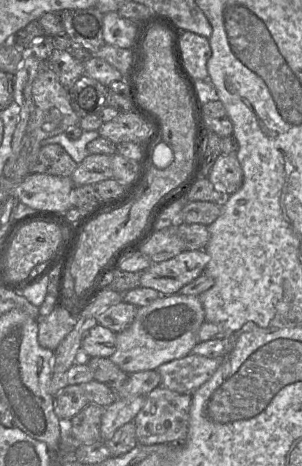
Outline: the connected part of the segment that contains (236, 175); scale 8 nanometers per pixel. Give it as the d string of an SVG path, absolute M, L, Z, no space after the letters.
M221 154L214 162L208 179L226 195L237 192L243 184L243 170L236 154Z

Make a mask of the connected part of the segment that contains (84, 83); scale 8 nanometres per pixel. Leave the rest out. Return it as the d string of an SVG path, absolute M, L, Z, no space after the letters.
M86 74L68 89L72 109L81 119L108 106L109 88Z

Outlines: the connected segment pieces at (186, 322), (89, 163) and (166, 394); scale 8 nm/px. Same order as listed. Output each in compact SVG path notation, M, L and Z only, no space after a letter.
M161 296L148 306L139 307L132 324L116 336L116 351L110 359L124 372L156 370L160 365L191 353L198 344L198 331L205 312L198 296Z
M89 154L71 175L74 186L95 185L110 178L113 178L111 156L105 154Z
M161 386L154 388L146 396L142 409L133 419L137 443L142 445L183 443L188 435L191 401L192 394L181 394Z

